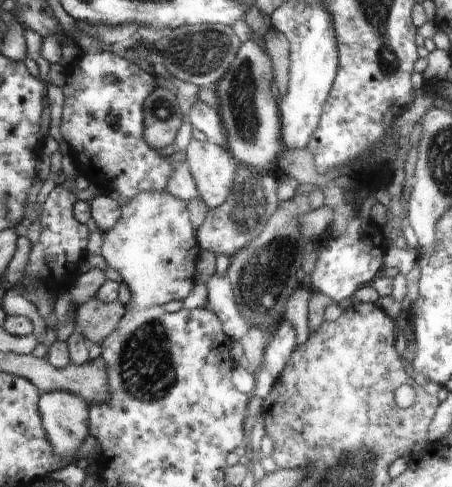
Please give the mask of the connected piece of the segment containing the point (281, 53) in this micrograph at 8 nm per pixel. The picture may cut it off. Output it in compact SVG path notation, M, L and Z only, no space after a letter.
M272 27L264 36L265 51L272 60L273 76L281 97L288 91L289 83L289 50L288 39L280 30Z

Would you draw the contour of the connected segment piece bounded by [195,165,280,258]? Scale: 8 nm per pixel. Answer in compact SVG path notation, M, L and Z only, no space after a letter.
M238 165L234 176L234 186L228 198L216 208L209 209L204 217L202 226L198 228L196 238L201 250L213 252L215 255L224 254L230 258L242 248L247 247L255 237L262 234L270 216L278 210L280 201L276 197L278 178L274 178L262 170L246 168Z

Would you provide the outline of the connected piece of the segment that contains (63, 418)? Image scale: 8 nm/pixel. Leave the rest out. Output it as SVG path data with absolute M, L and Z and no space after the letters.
M54 390L41 393L39 408L46 435L58 458L72 461L90 434L89 403L81 396Z

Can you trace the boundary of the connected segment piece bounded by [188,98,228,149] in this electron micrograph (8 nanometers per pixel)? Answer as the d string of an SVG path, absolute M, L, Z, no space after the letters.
M198 98L191 105L188 120L190 120L192 128L206 134L206 138L210 143L222 146L225 149L228 148L226 145L226 130L220 122L218 110Z

